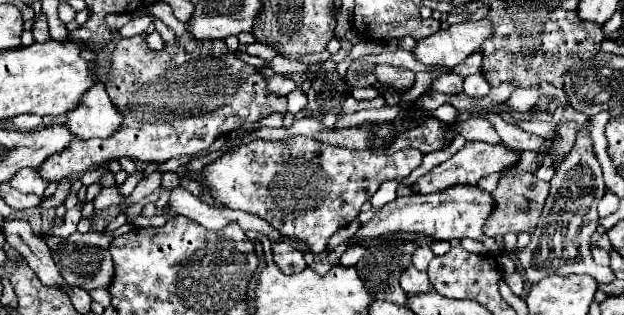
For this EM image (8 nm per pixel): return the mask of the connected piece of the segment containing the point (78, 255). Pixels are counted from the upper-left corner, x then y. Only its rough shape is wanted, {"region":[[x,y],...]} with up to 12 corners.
{"region":[[74,232],[46,244],[68,286],[108,288],[116,234]]}

